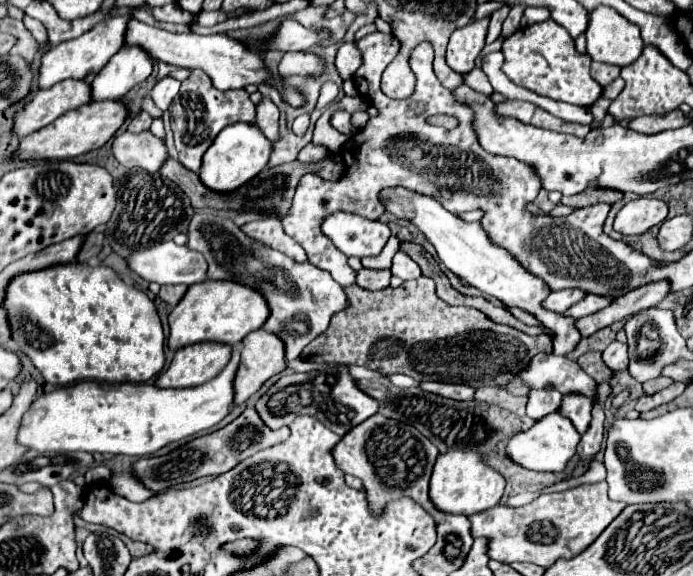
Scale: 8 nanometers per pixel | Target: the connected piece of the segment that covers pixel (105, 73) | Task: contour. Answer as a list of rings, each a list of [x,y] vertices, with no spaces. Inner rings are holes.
[[[123,46],[123,52],[117,52],[93,80],[93,100],[121,100],[133,86],[149,78],[153,70],[153,58],[139,46]]]

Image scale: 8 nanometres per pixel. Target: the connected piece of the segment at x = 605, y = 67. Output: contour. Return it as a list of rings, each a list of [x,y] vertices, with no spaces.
[[[593,62],[591,64],[591,76],[601,84],[601,86],[609,86],[615,78],[619,78],[619,68],[611,68],[609,64],[599,64]]]

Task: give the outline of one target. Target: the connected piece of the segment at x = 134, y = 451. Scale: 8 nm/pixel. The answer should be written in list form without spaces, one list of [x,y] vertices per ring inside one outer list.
[[[242,345],[233,347],[231,360],[217,378],[193,388],[159,388],[143,384],[105,384],[81,382],[57,388],[35,398],[31,410],[23,416],[19,444],[39,452],[99,452],[147,456],[181,438],[199,434],[219,424],[233,408],[233,378],[240,363]]]

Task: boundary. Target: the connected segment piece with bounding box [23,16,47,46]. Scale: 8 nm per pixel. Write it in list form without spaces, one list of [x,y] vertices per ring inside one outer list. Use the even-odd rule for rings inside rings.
[[[29,16],[23,18],[23,24],[25,24],[27,30],[33,34],[33,38],[39,42],[39,46],[45,46],[45,44],[47,44],[47,32],[45,32],[43,24],[39,24],[35,18],[29,18]]]

